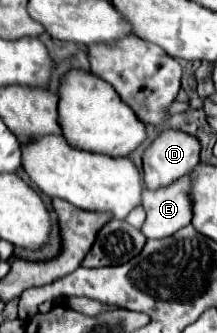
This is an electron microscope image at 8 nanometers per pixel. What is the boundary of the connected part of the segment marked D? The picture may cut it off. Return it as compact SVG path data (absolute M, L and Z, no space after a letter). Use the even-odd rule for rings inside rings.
M163 129L143 155L147 189L159 189L191 173L199 163L199 141L175 129Z

